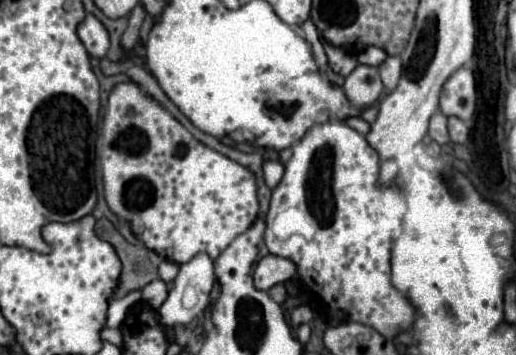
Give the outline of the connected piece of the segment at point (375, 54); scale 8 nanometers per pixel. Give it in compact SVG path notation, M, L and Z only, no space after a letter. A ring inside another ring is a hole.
M367 47L361 55L359 55L359 63L363 65L371 65L371 67L379 67L381 61L385 61L387 53L379 47Z

